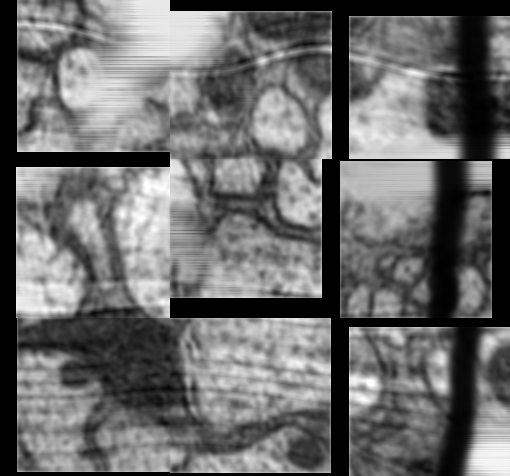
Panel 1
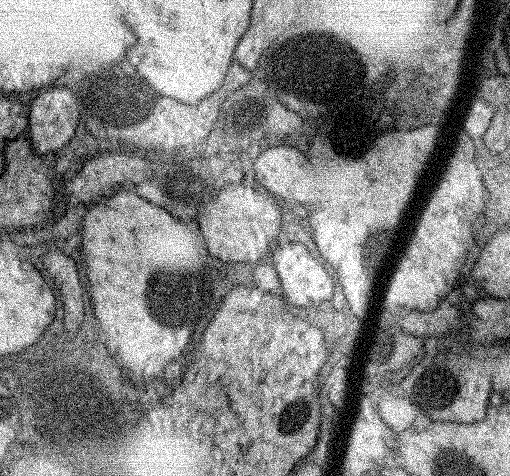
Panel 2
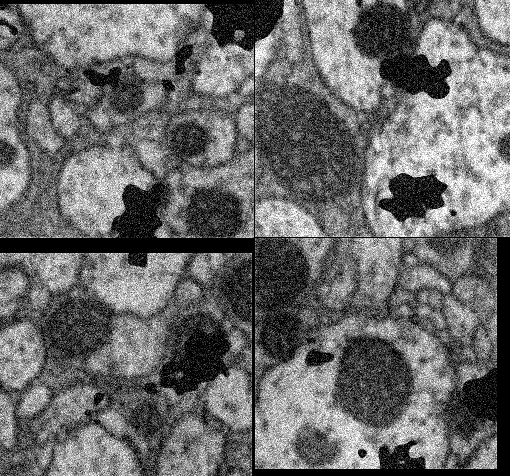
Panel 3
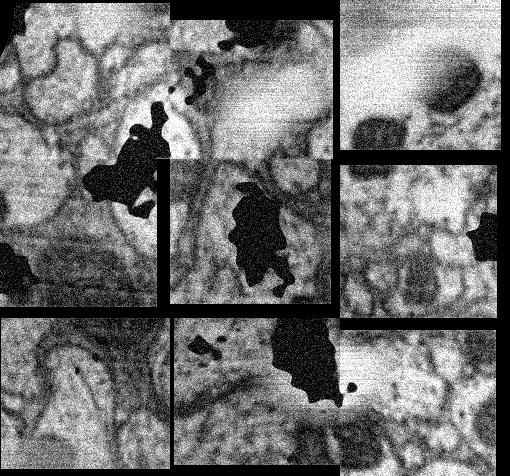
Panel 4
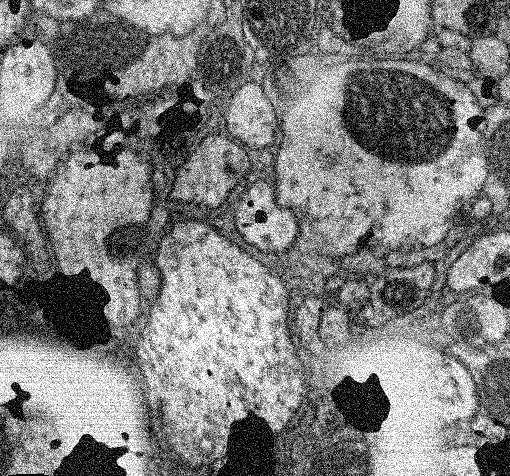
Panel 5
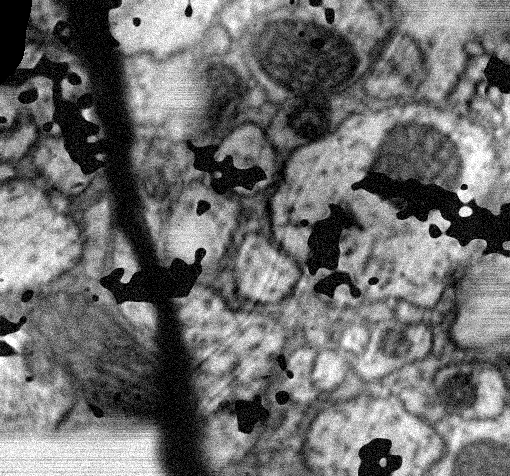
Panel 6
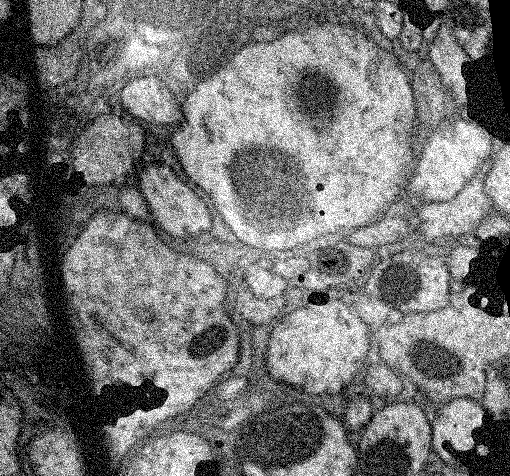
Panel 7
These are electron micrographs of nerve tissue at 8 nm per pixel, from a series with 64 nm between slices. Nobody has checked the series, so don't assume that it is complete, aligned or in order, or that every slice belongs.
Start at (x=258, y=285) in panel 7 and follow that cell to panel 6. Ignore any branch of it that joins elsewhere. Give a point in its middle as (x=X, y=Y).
(x=329, y=373)

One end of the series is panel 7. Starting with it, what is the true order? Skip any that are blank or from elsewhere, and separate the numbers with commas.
7, 2, 4, 3, 6, 1, 5

